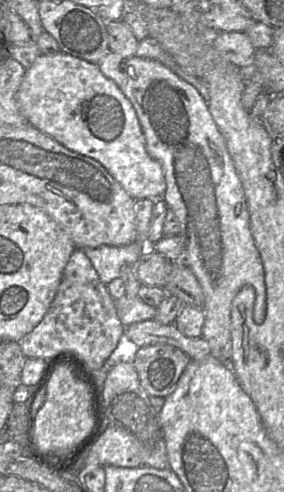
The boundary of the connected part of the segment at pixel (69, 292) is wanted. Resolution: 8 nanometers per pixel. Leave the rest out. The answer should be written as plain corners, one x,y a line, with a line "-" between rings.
81,248
72,252
61,283
51,306
41,322
20,341
20,347
27,358
51,360
63,354
75,356
95,374
115,350
125,326
121,323
115,299
103,284
89,258

